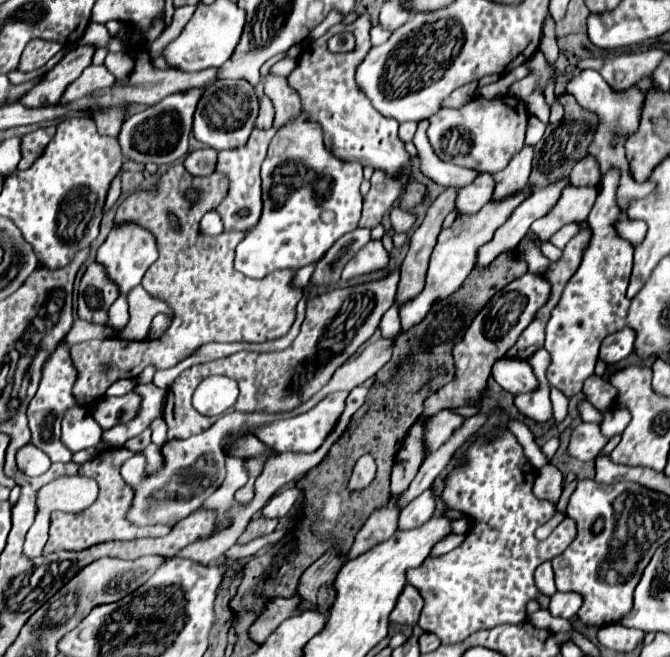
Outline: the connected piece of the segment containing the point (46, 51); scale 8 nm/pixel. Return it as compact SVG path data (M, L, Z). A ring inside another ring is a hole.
M33 39L23 55L21 55L21 67L17 67L19 71L23 73L29 73L29 71L35 71L35 69L41 69L53 55L57 55L59 51L63 49L61 43L57 41L43 41L43 39Z

